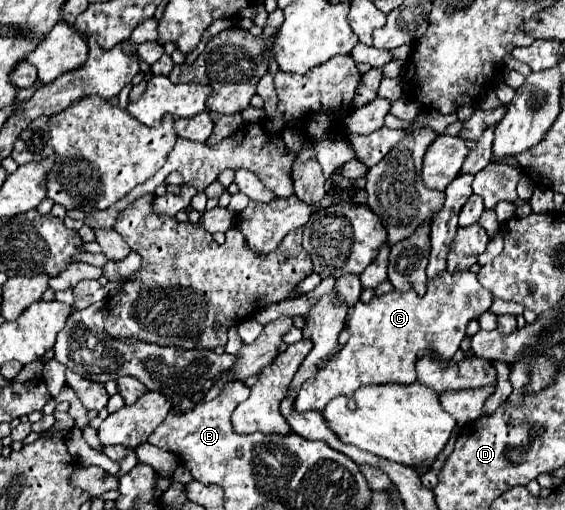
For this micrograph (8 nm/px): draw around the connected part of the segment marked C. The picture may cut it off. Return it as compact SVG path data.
M469 270L463 272L443 272L435 280L429 280L427 294L421 298L411 292L389 292L375 296L369 304L357 302L347 316L347 330L351 334L349 342L337 352L325 368L321 368L313 378L309 378L295 400L297 412L317 410L323 412L327 402L337 396L351 398L357 388L371 384L413 384L415 382L415 362L419 350L433 350L443 360L451 360L459 350L465 336L467 322L489 310L493 294L485 290L477 276Z

